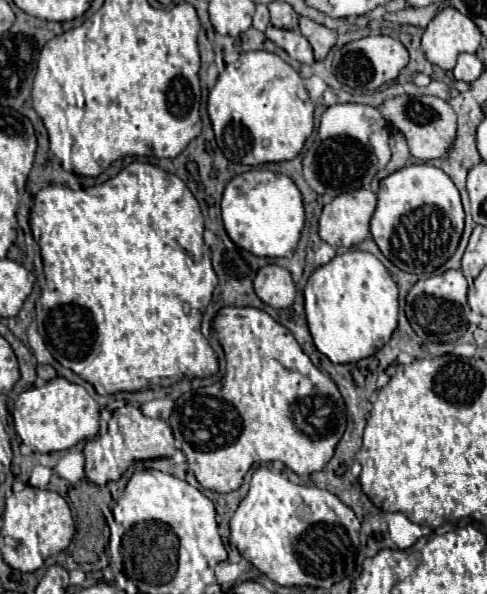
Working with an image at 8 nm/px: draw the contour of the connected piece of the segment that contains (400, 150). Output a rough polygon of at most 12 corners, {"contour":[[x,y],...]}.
{"contour":[[399,130],[391,132],[393,156],[385,174],[403,168],[409,160],[409,146]]}

